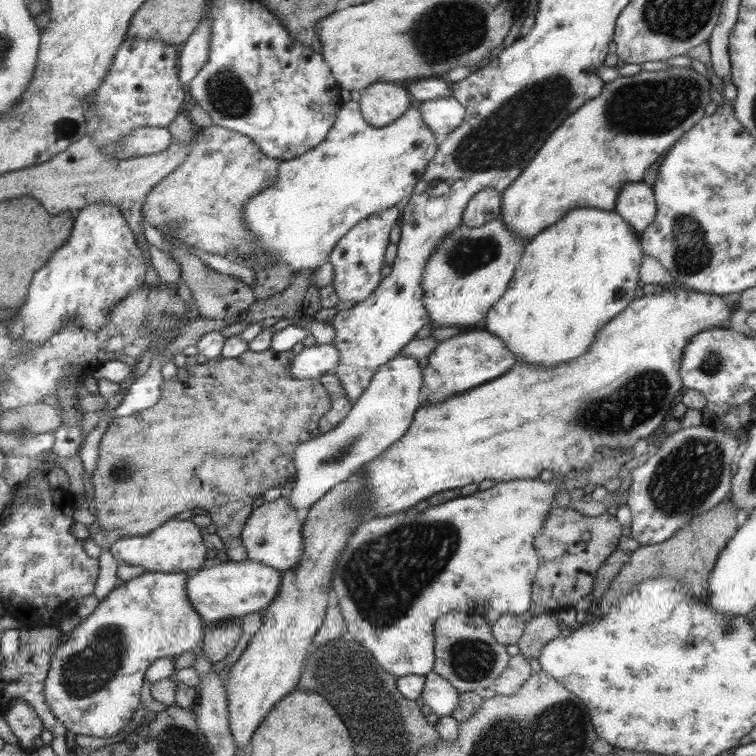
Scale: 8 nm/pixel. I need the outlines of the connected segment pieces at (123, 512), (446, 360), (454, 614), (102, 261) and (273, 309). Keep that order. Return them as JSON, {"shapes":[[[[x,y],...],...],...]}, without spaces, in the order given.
{"shapes":[[[[269,348],[263,349],[261,352],[247,350],[233,359],[215,356],[215,358],[211,358],[211,360],[202,364],[183,365],[177,368],[177,377],[175,379],[161,383],[159,400],[151,408],[137,411],[131,416],[110,420],[99,440],[97,464],[90,480],[91,485],[93,485],[93,499],[91,502],[96,508],[94,521],[99,525],[101,532],[111,538],[144,536],[160,528],[167,520],[174,518],[176,514],[191,511],[197,507],[207,511],[207,515],[215,527],[214,534],[220,538],[223,544],[223,552],[216,554],[215,560],[224,558],[224,552],[231,547],[235,547],[235,544],[240,544],[240,533],[252,512],[252,502],[270,488],[281,487],[285,489],[290,485],[296,474],[293,451],[296,450],[298,444],[319,436],[320,418],[331,407],[327,390],[323,388],[318,379],[296,379],[292,377],[290,368],[294,356],[295,354],[291,350],[274,352]]],[[[480,327],[460,331],[457,335],[437,342],[437,346],[427,354],[427,359],[427,366],[421,369],[421,377],[427,388],[423,405],[437,404],[445,397],[489,383],[509,371],[516,362],[513,352],[505,347],[505,343],[501,343],[499,337]]],[[[452,611],[437,617],[434,624],[435,666],[432,671],[444,677],[459,692],[482,693],[485,688],[492,687],[500,672],[508,666],[510,656],[505,652],[506,645],[493,639],[483,614]]],[[[91,203],[82,209],[74,219],[71,234],[43,268],[39,269],[32,280],[26,304],[17,310],[15,322],[11,324],[11,335],[25,339],[31,347],[47,343],[49,337],[57,334],[61,327],[79,325],[89,331],[97,331],[107,323],[113,303],[127,298],[145,283],[147,264],[143,262],[141,250],[135,246],[135,238],[129,230],[121,211],[111,203]]],[[[299,270],[294,273],[293,280],[285,290],[263,300],[255,300],[245,314],[239,316],[239,320],[245,320],[249,324],[260,322],[263,318],[292,318],[300,317],[301,300],[309,286],[308,279],[315,270]]]]}

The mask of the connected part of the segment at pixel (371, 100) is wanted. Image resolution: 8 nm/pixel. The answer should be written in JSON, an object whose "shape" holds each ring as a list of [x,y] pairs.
{"shape":[[[377,82],[361,88],[358,93],[360,112],[366,122],[381,128],[401,115],[409,108],[409,98],[403,88],[393,83]]]}

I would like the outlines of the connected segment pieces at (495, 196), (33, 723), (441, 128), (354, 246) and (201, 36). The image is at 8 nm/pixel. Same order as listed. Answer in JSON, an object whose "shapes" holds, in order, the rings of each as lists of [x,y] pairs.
{"shapes":[[[[489,187],[477,191],[477,194],[469,199],[460,224],[475,228],[500,218],[500,195],[495,189]]],[[[27,701],[11,702],[5,718],[8,726],[26,751],[34,751],[34,742],[45,730],[44,721]]],[[[453,95],[420,102],[418,107],[424,122],[438,140],[446,138],[464,122],[465,110]]],[[[397,206],[387,208],[381,212],[360,220],[348,234],[345,234],[332,252],[328,255],[328,262],[333,266],[332,288],[338,300],[359,304],[375,291],[381,279],[381,268],[384,267],[384,254],[390,243],[389,230],[393,228],[395,220],[399,218]]],[[[202,17],[195,31],[189,36],[185,43],[179,46],[177,54],[178,80],[185,86],[197,75],[197,72],[207,62],[210,44],[210,25],[207,17]]]]}

